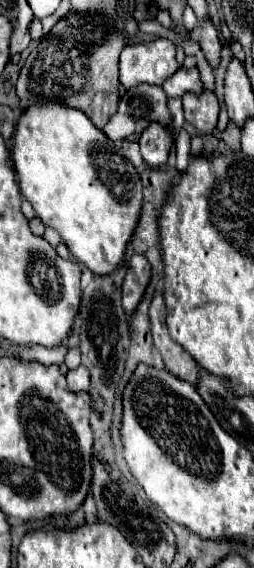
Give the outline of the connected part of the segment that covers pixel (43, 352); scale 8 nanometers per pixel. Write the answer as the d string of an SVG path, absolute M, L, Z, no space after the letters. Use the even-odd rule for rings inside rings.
M58 344L54 348L30 346L22 354L16 354L16 358L18 360L38 360L42 364L62 364L66 352L68 352L68 346L66 344Z

